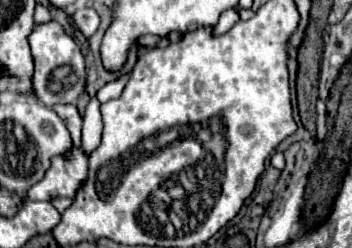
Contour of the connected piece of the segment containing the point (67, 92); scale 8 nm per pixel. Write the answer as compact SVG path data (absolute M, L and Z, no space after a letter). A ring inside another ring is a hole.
M50 20L44 24L34 24L28 36L28 44L34 58L32 96L50 108L56 104L76 104L78 96L84 92L86 68L84 68L84 56L74 38L68 36L56 20Z

